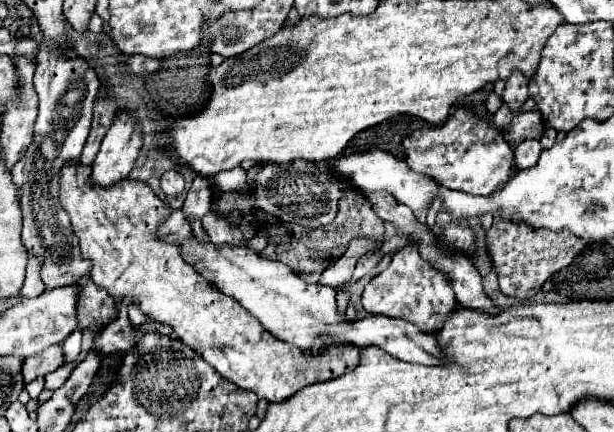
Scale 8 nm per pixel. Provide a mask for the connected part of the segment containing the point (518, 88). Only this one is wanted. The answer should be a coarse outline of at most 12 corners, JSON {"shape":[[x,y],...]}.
{"shape":[[515,69],[505,81],[503,101],[517,109],[529,97],[525,75]]}

